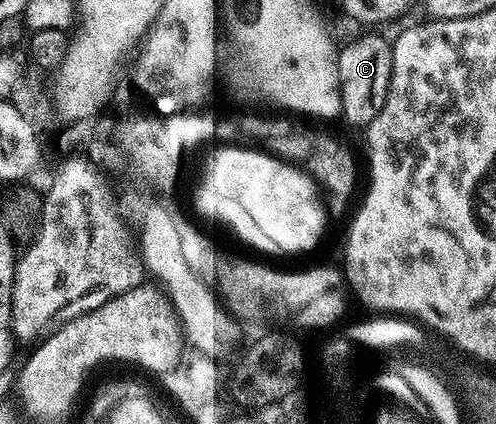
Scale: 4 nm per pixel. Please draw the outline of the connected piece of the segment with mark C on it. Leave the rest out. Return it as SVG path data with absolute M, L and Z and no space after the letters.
M360 35L353 43L339 48L336 64L340 78L340 110L343 118L348 118L354 126L360 127L360 129L367 128L368 123L374 121L374 117L378 117L378 113L386 101L386 93L390 85L390 73L392 72L391 42L387 38L384 40L380 35Z

